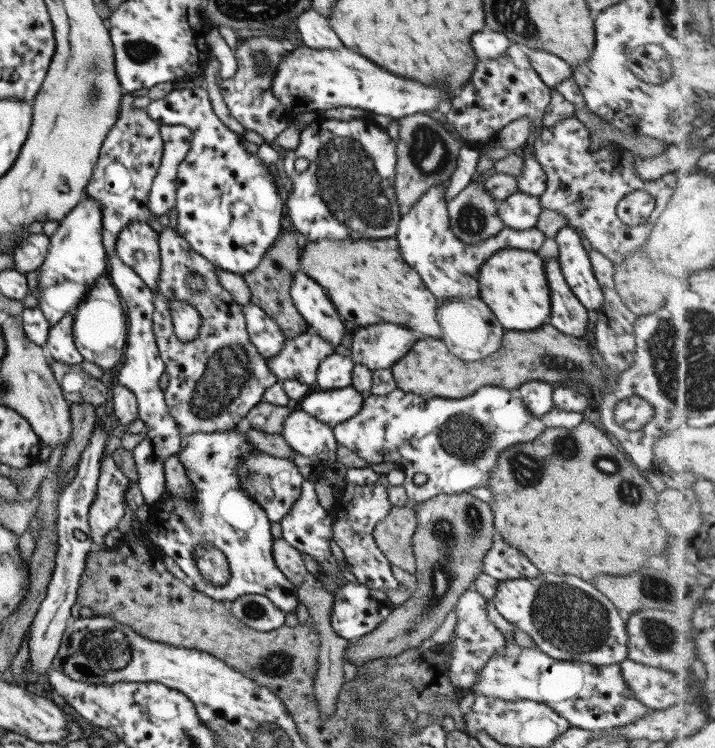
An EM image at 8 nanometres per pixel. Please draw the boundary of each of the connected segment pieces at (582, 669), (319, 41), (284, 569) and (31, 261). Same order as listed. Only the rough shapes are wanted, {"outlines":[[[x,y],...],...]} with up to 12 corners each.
{"outlines":[[[504,643],[472,694],[599,731],[649,713],[618,663]],[[312,8],[295,18],[301,44],[343,47],[328,20]],[[273,539],[272,560],[295,588],[307,575],[300,552]],[[30,234],[10,254],[21,274],[35,270],[47,254],[48,237]]]}

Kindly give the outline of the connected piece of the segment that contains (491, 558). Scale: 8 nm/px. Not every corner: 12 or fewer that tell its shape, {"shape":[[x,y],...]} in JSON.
{"shape":[[492,542],[481,572],[498,582],[540,574],[519,549]]}

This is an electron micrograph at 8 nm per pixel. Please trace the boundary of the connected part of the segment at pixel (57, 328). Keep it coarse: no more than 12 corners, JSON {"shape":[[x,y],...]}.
{"shape":[[72,312],[49,327],[49,360],[80,364],[72,337]]}

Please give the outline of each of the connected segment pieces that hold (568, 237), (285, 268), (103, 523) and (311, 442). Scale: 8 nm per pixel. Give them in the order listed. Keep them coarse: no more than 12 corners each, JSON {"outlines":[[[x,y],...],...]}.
{"outlines":[[[560,228],[556,259],[586,310],[603,295],[577,232]],[[281,230],[241,276],[285,338],[309,331],[290,297],[297,232]],[[100,458],[96,495],[88,508],[89,538],[103,550],[104,534],[123,516],[130,480]],[[304,410],[285,417],[281,436],[315,465],[335,461],[332,428]]]}

